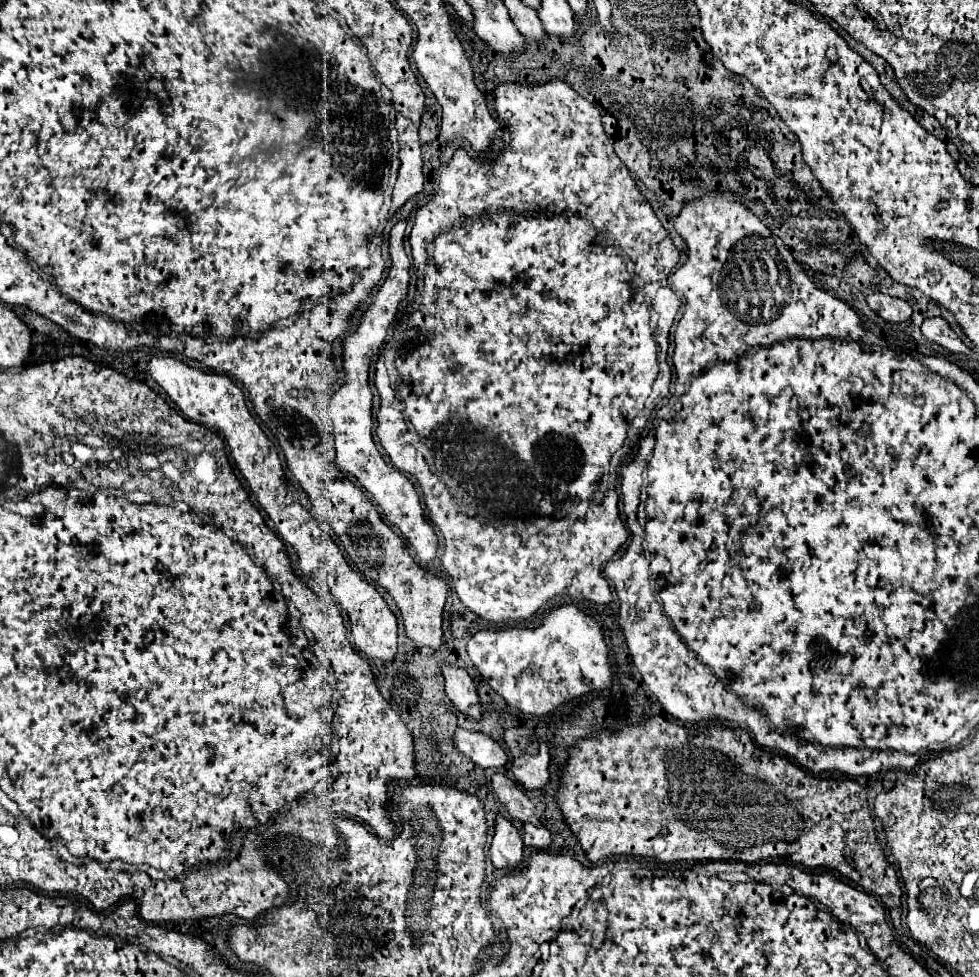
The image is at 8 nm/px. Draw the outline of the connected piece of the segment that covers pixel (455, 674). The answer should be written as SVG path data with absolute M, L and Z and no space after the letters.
M443 663L441 673L445 677L445 693L453 701L453 705L469 717L477 719L481 715L481 703L471 675L451 663Z

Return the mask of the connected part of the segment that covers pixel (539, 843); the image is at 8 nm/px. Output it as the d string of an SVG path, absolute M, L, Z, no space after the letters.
M523 823L523 841L525 841L525 845L545 849L551 843L551 835L543 825L537 827L531 823Z

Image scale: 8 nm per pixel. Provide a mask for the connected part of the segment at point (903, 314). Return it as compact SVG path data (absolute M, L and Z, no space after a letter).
M873 293L867 297L869 307L889 323L901 323L911 317L911 307L907 301L883 293Z

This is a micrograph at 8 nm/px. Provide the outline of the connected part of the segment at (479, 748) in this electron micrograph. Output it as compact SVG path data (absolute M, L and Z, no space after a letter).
M455 729L453 743L463 755L467 755L475 765L479 765L483 769L489 769L489 767L499 769L507 763L507 755L501 749L501 745L485 733Z

